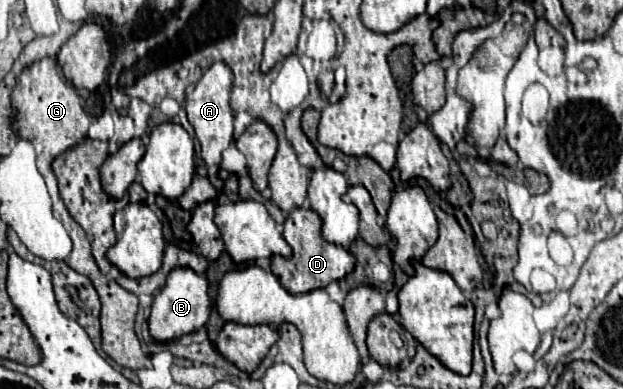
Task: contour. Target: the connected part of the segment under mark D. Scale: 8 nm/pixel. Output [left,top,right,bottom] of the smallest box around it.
[270,208,354,294]

